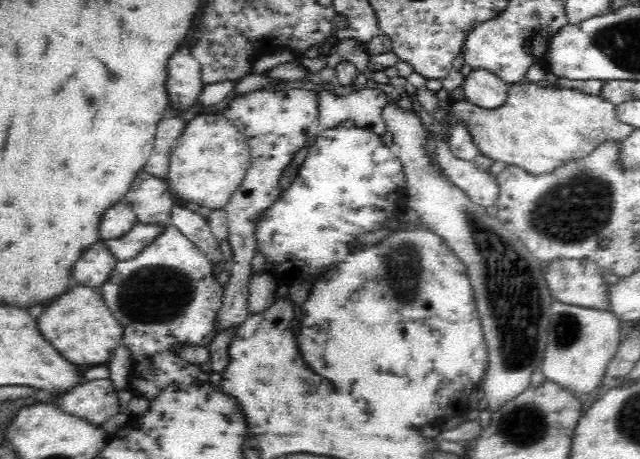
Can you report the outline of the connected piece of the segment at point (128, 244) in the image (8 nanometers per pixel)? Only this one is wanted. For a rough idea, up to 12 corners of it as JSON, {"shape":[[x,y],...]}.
{"shape":[[139,223],[116,239],[102,239],[118,260],[137,256],[164,231]]}

